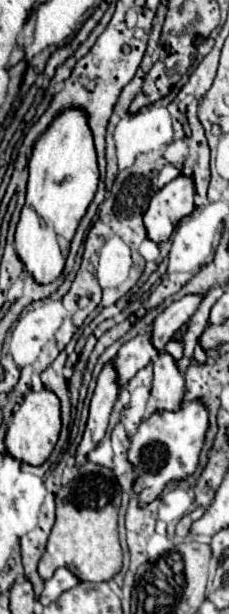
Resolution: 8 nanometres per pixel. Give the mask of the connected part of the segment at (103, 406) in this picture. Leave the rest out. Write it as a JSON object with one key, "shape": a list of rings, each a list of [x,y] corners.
{"shape":[[[109,360],[103,366],[103,370],[97,378],[97,386],[95,386],[95,392],[93,392],[93,398],[91,398],[87,428],[85,428],[83,440],[77,448],[77,462],[85,460],[87,454],[105,436],[109,414],[113,410],[117,394],[119,394],[119,374],[117,374],[117,368],[115,368],[115,360]]]}

